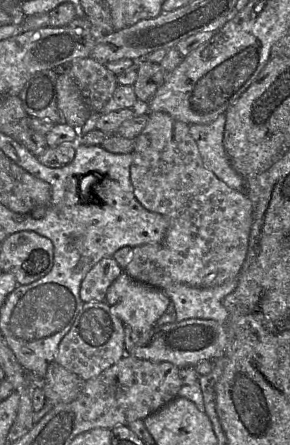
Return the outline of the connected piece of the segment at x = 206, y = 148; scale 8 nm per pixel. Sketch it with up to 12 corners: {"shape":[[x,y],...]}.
{"shape":[[225,112],[190,124],[203,163],[221,181],[244,190],[223,145]]}

